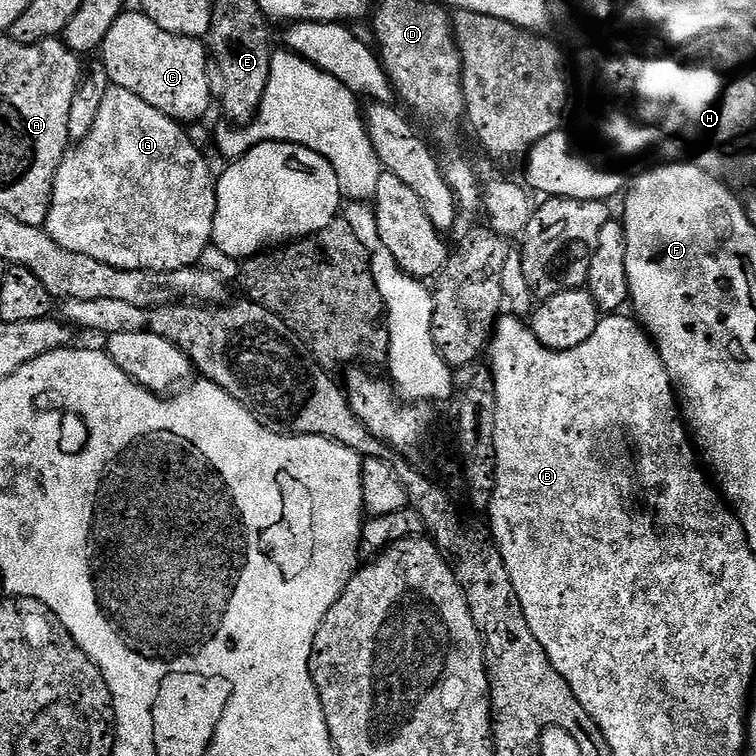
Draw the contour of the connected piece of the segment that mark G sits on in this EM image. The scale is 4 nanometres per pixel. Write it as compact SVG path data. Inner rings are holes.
M110 86L106 90L106 99L98 110L98 118L90 129L90 134L82 138L75 146L69 147L64 153L64 160L58 166L58 174L52 187L52 205L48 211L46 231L58 242L58 246L66 246L66 250L74 250L74 254L86 254L90 258L98 258L98 262L106 262L106 266L114 266L122 270L150 270L151 272L169 272L191 268L199 261L200 255L212 244L212 231L216 217L216 185L214 172L208 165L201 149L193 142L187 131L183 132L181 125L170 119L162 110L154 110L150 102L142 102L138 94L130 94L130 90L122 90Z

